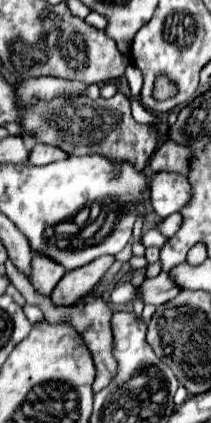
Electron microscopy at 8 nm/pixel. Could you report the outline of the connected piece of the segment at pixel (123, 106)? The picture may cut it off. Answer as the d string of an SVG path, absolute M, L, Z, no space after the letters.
M117 93L111 99L89 97L53 97L51 101L37 101L21 109L21 127L33 135L35 141L63 149L67 155L103 155L113 165L131 163L143 171L149 157L159 143L159 131L153 125L141 125L131 115L131 101Z

